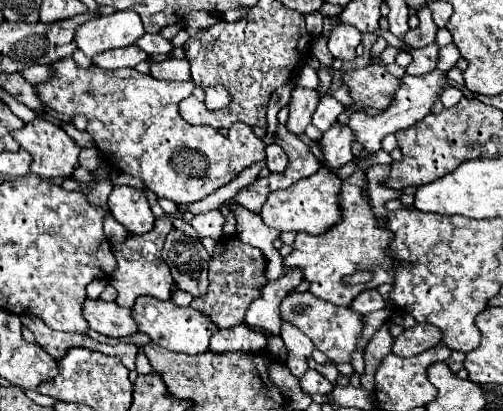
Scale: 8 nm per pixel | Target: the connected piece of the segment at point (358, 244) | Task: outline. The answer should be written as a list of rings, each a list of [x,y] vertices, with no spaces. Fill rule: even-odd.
[[[354,171],[348,179],[342,181],[340,189],[340,211],[342,221],[332,225],[322,235],[296,235],[296,241],[292,243],[292,253],[284,257],[284,273],[298,269],[304,277],[304,281],[310,283],[310,293],[318,299],[330,301],[338,307],[348,307],[350,301],[358,295],[358,291],[378,287],[382,283],[392,283],[392,259],[388,257],[388,243],[392,239],[392,233],[386,227],[380,227],[370,211],[370,203],[362,197],[362,185],[366,181],[364,171]],[[358,269],[372,271],[372,279],[362,285],[346,287],[342,285],[342,277],[356,273]]]

